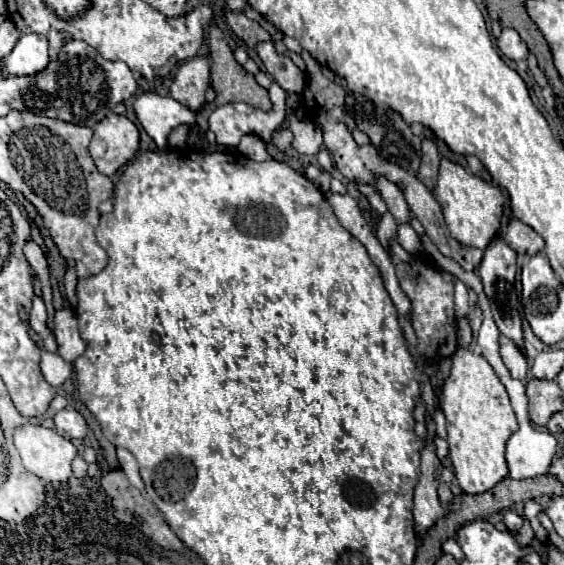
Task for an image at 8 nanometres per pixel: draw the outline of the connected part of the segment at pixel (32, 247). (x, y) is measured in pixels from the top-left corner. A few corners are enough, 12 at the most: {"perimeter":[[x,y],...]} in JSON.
{"perimeter":[[33,240],[25,250],[37,280],[41,282],[43,302],[47,306],[49,326],[55,310],[45,254]]}

